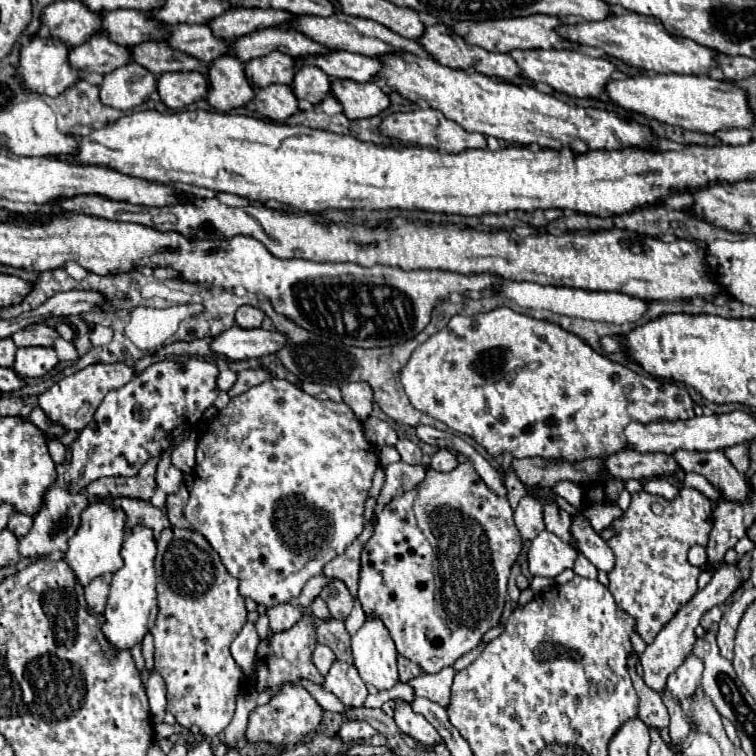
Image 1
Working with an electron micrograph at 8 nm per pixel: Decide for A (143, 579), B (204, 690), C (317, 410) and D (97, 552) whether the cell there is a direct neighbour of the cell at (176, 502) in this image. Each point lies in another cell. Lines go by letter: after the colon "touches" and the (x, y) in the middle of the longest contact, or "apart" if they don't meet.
A: apart
B: touches (180, 527)
C: touches (184, 509)
D: apart

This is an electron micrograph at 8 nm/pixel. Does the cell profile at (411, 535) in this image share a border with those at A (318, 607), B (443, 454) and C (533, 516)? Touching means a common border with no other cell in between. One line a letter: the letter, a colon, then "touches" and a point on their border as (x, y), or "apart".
A: apart
B: touches (443, 471)
C: touches (516, 527)

